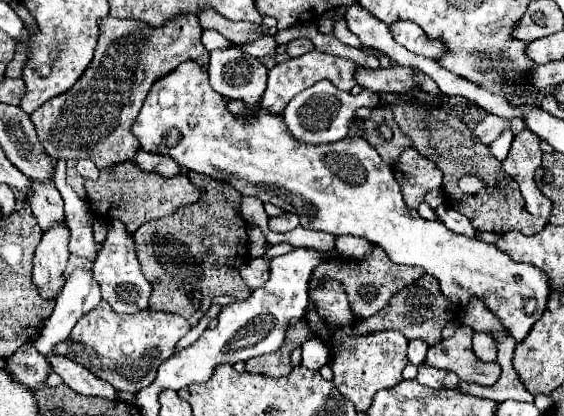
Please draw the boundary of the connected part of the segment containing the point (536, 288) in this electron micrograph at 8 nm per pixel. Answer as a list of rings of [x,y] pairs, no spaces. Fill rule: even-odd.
[[[310,50],[298,58],[288,58],[282,64],[276,64],[268,72],[268,88],[262,98],[262,108],[258,110],[258,118],[254,122],[242,122],[242,116],[232,116],[226,108],[226,100],[214,92],[208,84],[206,72],[200,70],[196,62],[184,62],[166,78],[154,82],[138,120],[132,126],[132,132],[140,140],[142,148],[148,152],[170,154],[182,168],[196,170],[206,174],[218,182],[228,182],[234,186],[242,196],[258,196],[262,202],[270,202],[280,206],[286,212],[294,212],[300,216],[300,226],[310,230],[330,232],[334,236],[350,234],[366,238],[372,244],[378,244],[386,250],[392,262],[408,264],[408,266],[422,266],[428,274],[432,274],[440,282],[440,290],[446,298],[450,298],[458,306],[468,306],[472,298],[484,302],[484,306],[494,312],[504,328],[516,342],[522,342],[534,322],[542,316],[546,302],[548,302],[548,282],[542,272],[538,272],[530,264],[518,264],[508,254],[496,248],[496,244],[482,242],[478,238],[468,238],[448,230],[440,220],[424,220],[418,216],[416,210],[408,208],[402,200],[400,184],[394,178],[390,166],[378,158],[378,152],[364,140],[364,138],[344,138],[336,144],[322,144],[322,146],[302,146],[302,142],[294,142],[290,138],[286,124],[282,122],[280,114],[286,104],[304,88],[312,86],[318,80],[330,80],[334,86],[350,90],[346,86],[356,86],[356,70],[360,66],[348,58],[324,54],[318,50]]]

